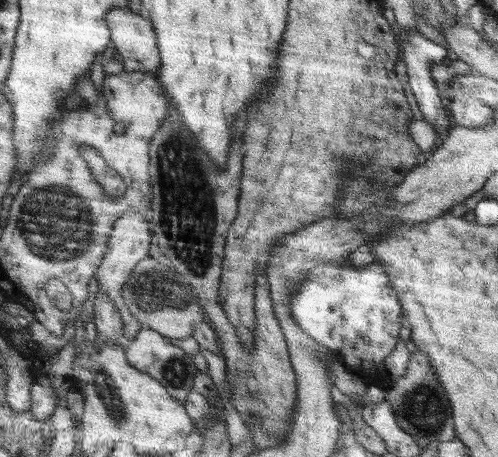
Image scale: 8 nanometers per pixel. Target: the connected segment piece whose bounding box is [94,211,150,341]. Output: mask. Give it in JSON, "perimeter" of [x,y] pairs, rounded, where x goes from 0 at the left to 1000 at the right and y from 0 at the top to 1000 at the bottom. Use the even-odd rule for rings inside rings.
{"perimeter":[[[257,462],[229,484],[229,495],[221,514],[219,549],[213,551],[213,565],[205,567],[205,578],[197,584],[197,602],[189,604],[195,615],[191,637],[199,635],[217,648],[225,665],[237,670],[243,698],[257,709],[261,726],[261,746],[273,737],[287,718],[287,709],[257,681],[257,667],[245,654],[245,637],[259,604],[267,600],[269,586],[283,573],[285,565],[297,562],[297,534],[301,534],[301,503],[297,490],[289,486],[289,468],[277,468],[271,462]]]}

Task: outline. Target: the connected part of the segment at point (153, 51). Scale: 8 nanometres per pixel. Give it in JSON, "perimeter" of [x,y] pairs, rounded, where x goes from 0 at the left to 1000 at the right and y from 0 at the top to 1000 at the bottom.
{"perimeter":[[[257,18],[221,20],[213,44],[249,153],[311,162],[321,149],[321,118],[305,48]]]}

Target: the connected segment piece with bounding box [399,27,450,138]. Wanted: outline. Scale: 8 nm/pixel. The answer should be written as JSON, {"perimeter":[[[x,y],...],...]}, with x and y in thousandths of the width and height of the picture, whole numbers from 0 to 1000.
{"perimeter":[[[801,59],[801,66],[803,101],[807,101],[807,127],[811,127],[811,136],[815,136],[823,193],[827,195],[827,206],[835,212],[839,236],[849,249],[849,260],[871,274],[876,302],[896,302],[900,289],[904,289],[900,252],[884,221],[878,184],[873,182],[871,168],[867,168],[867,160],[863,160],[863,144],[867,144],[867,140],[886,138],[892,144],[894,138],[898,138],[898,109],[886,98],[855,85],[835,68],[835,63],[807,63],[807,59]]]}

